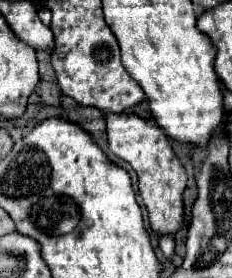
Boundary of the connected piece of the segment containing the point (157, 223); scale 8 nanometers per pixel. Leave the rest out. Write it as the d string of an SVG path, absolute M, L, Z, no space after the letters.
M105 113L105 133L109 151L127 161L139 177L139 191L149 215L151 229L157 235L177 233L183 225L183 191L187 185L187 173L181 161L175 157L169 137L157 125L127 113Z

